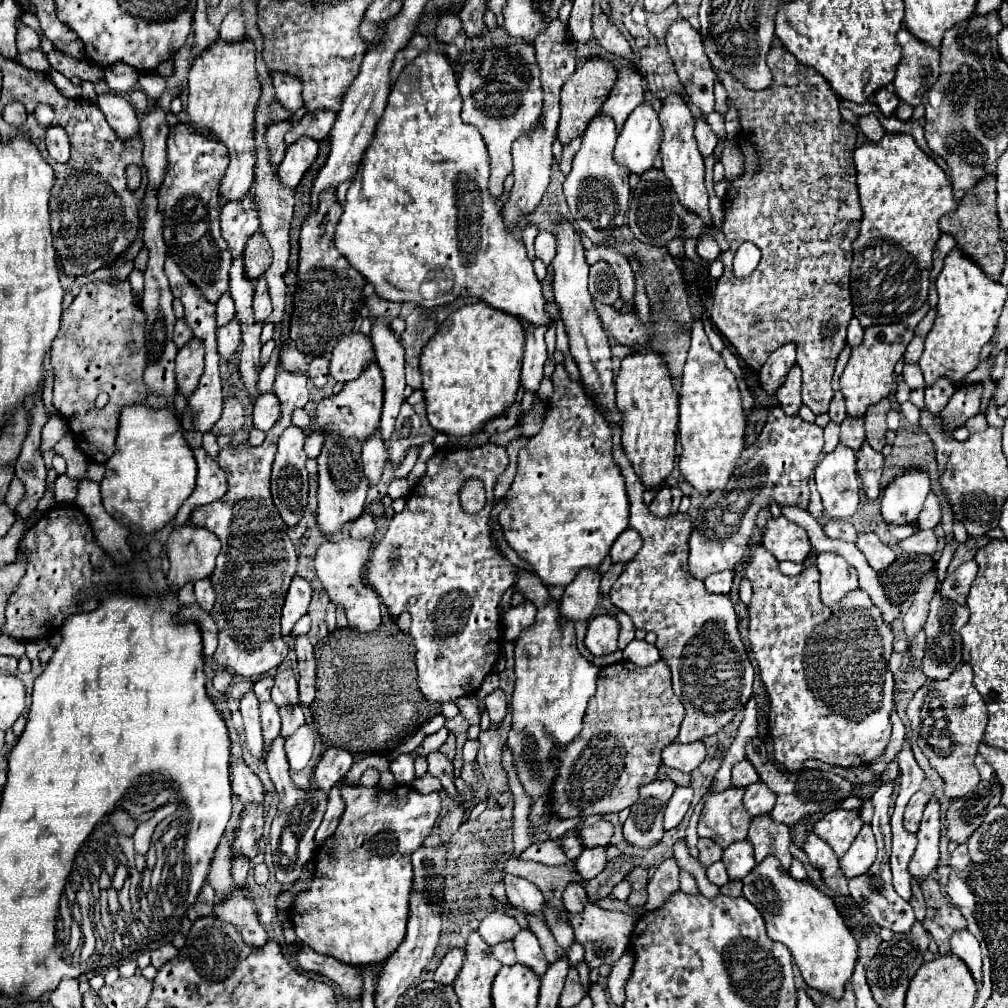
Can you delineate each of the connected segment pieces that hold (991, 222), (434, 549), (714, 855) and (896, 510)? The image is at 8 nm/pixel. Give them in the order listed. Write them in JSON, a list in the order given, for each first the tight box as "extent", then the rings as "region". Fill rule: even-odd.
[{"extent":[939,176,1005,282],"region":[[[993,176],[983,178],[973,190],[969,190],[959,202],[959,208],[941,218],[939,228],[943,234],[949,234],[955,238],[957,248],[963,250],[963,254],[971,258],[989,276],[989,280],[993,282],[999,280],[1005,268],[1005,250],[999,240],[999,218],[997,218],[997,206],[995,206],[995,178]]]},{"extent":[365,444,517,704],"region":[[[483,444],[479,448],[461,448],[461,450],[437,450],[437,454],[427,462],[425,476],[413,486],[403,512],[395,514],[389,522],[387,534],[371,552],[367,562],[365,580],[375,592],[381,596],[393,618],[399,618],[403,610],[411,614],[411,636],[415,640],[415,662],[419,670],[419,688],[425,700],[433,704],[455,702],[465,694],[473,694],[475,686],[473,676],[477,676],[479,684],[483,678],[493,672],[495,662],[501,656],[501,614],[499,602],[507,588],[513,586],[517,568],[495,548],[493,538],[489,534],[489,514],[493,506],[493,486],[499,474],[505,472],[509,464],[507,452],[497,444]],[[461,454],[485,456],[485,458],[463,458]],[[477,478],[483,482],[487,492],[487,504],[477,514],[467,514],[459,502],[459,490],[465,480]],[[417,596],[419,602],[409,606],[407,600]]]},{"extent":[697,838,723,866],"region":[[[699,838],[697,848],[699,848],[699,862],[703,866],[711,866],[719,862],[723,856],[723,850],[717,844],[713,844],[713,840],[707,840],[707,838]]]},{"extent":[881,470,931,526],"region":[[[907,470],[883,492],[881,514],[885,522],[895,526],[913,524],[921,512],[921,506],[931,492],[929,476],[921,470]]]}]

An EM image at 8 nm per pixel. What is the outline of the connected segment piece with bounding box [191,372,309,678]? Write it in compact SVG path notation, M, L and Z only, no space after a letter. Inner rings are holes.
M277 372L273 394L279 398L281 416L267 432L261 446L227 446L219 452L219 466L229 470L229 490L221 500L199 506L193 510L191 520L217 534L221 540L221 552L213 570L211 582L217 592L217 604L213 610L219 626L219 646L213 660L233 670L243 678L261 676L277 668L289 646L281 636L281 608L287 596L287 588L297 570L295 546L287 538L287 526L283 524L269 492L271 464L277 452L277 438L291 424L291 412L297 406L305 406L309 400L307 376Z

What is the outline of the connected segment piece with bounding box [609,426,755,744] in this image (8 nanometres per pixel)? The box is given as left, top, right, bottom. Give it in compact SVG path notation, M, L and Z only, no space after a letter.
M619 426L613 430L613 458L627 484L631 528L643 536L643 546L627 564L625 572L611 586L611 602L629 614L635 628L657 634L655 646L673 672L673 692L687 714L679 730L679 742L689 744L719 732L745 708L753 694L755 670L737 630L737 616L729 596L709 594L703 580L695 580L687 570L689 536L693 530L689 514L657 518L643 502L643 484L633 472L621 446Z

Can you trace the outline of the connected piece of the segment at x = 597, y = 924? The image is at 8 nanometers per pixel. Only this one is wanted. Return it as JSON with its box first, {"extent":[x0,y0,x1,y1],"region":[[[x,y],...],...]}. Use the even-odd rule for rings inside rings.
{"extent":[571,902,635,968],"region":[[[589,902],[581,914],[571,916],[575,940],[583,944],[585,962],[589,968],[599,968],[603,964],[613,966],[623,956],[623,952],[629,948],[629,932],[633,932],[633,924],[635,924],[635,918],[631,914],[603,910],[593,902]]]}

